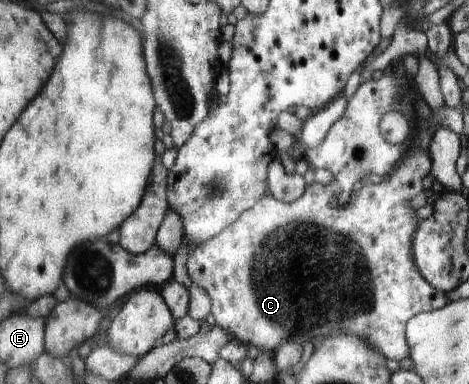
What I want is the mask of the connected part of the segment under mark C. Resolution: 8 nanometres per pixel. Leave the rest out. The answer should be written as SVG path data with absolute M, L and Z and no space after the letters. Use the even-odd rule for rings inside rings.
M412 144L404 160L397 164L389 176L389 180L377 185L359 185L355 193L347 200L333 197L329 188L325 188L320 183L312 183L306 186L304 193L296 201L287 203L279 201L271 194L261 198L250 210L245 210L238 217L238 220L224 229L216 237L212 237L208 242L198 245L195 250L192 248L186 262L187 271L191 281L203 288L211 300L211 312L217 322L224 330L228 330L232 339L238 340L242 344L256 346L264 353L274 354L274 351L280 348L280 342L286 340L288 336L300 335L304 330L310 330L310 336L320 336L332 332L332 328L338 328L339 332L348 335L356 335L357 339L365 339L367 343L377 348L380 354L386 355L386 358L392 360L402 360L410 356L408 336L405 334L405 326L410 318L418 316L420 313L427 313L433 310L441 309L449 303L446 292L434 288L420 274L414 262L412 254L412 240L416 234L416 220L412 218L412 209L406 204L407 199L416 196L422 192L422 179L432 172L432 160L430 154L422 152L418 144Z

